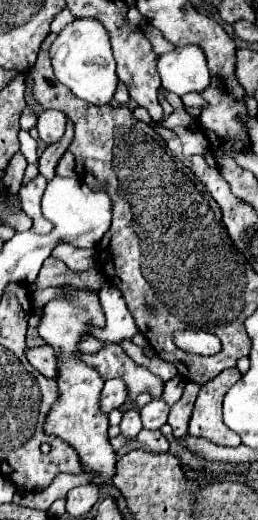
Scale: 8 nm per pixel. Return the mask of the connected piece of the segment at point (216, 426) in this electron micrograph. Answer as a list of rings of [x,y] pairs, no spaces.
[[[238,368],[224,370],[210,382],[206,382],[194,404],[188,434],[206,438],[218,446],[240,446],[242,440],[222,422],[222,398],[230,386],[240,380]]]

